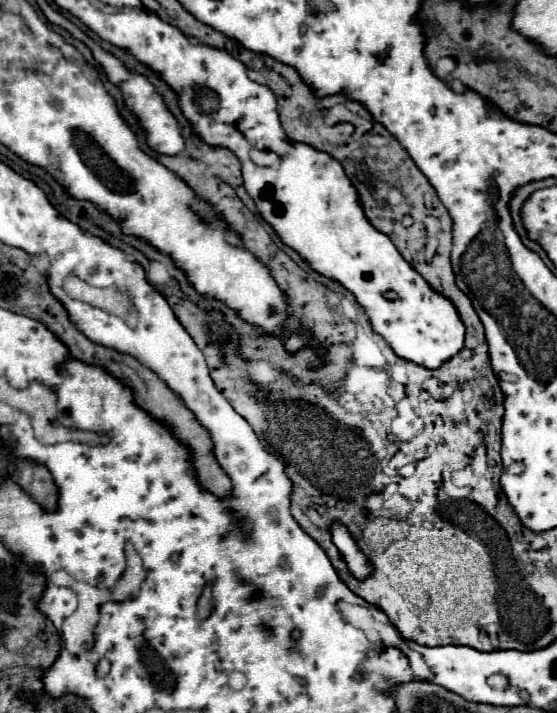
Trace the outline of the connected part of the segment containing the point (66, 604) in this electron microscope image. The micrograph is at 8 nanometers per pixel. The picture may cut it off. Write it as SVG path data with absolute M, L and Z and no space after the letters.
M48 580L45 582L45 592L39 598L37 610L53 622L55 618L63 620L69 617L77 606L78 598L73 590L67 587L58 587Z

